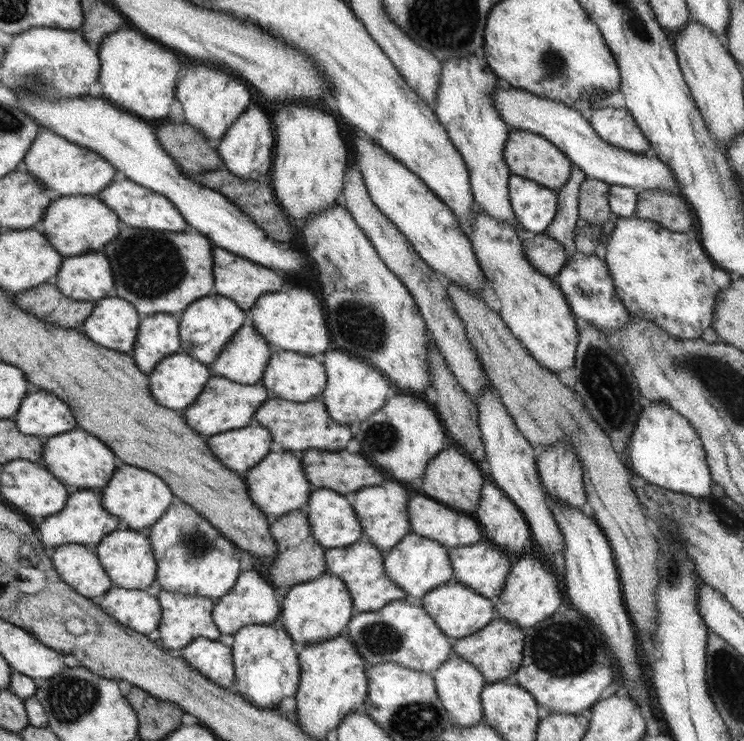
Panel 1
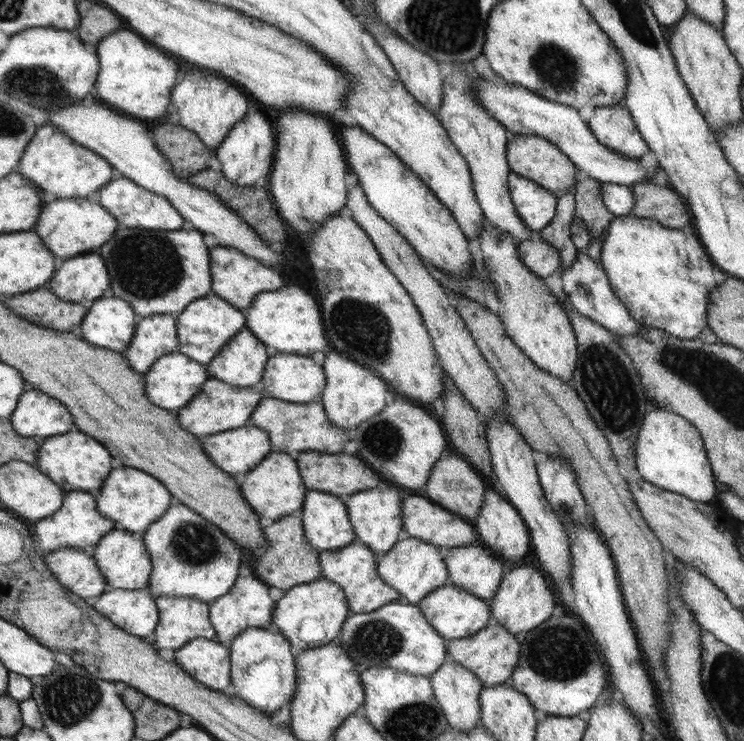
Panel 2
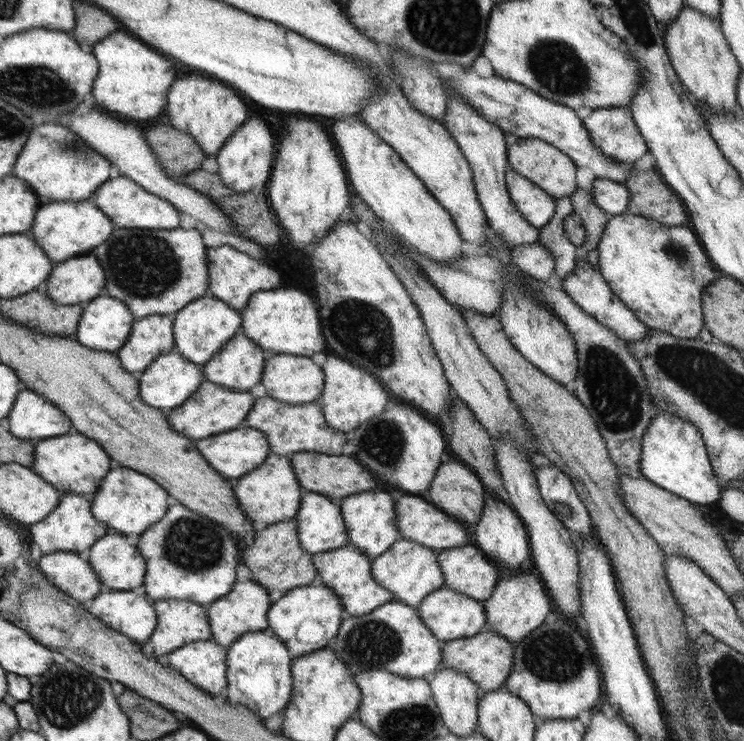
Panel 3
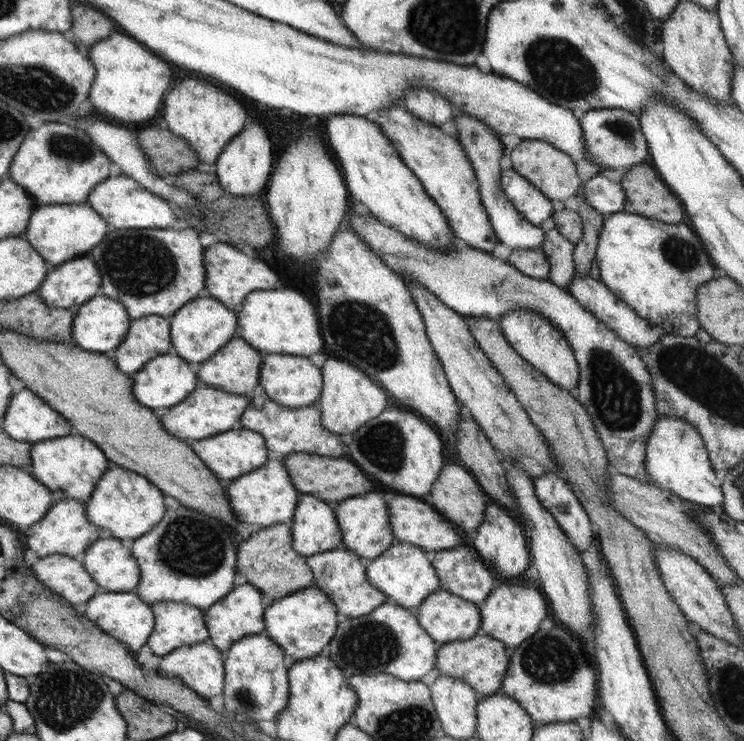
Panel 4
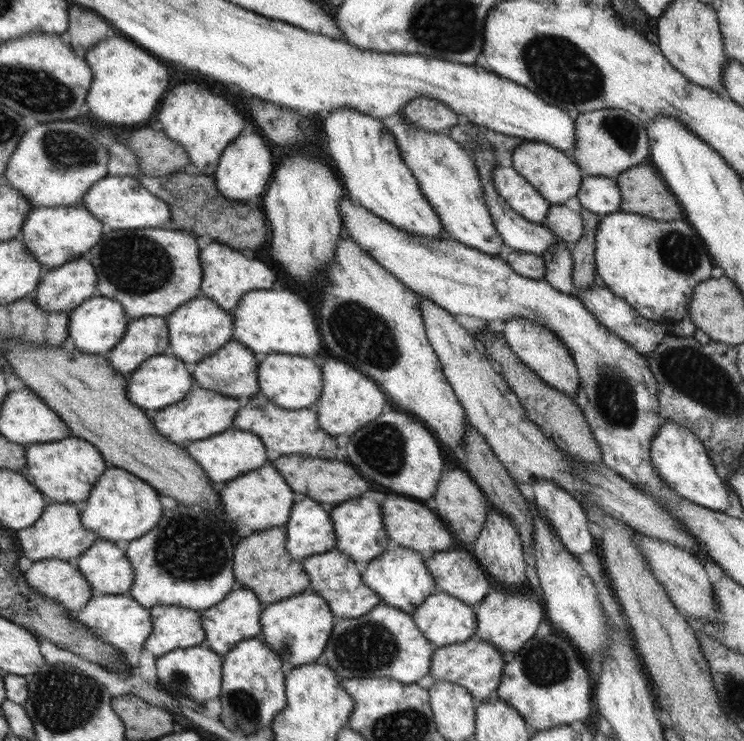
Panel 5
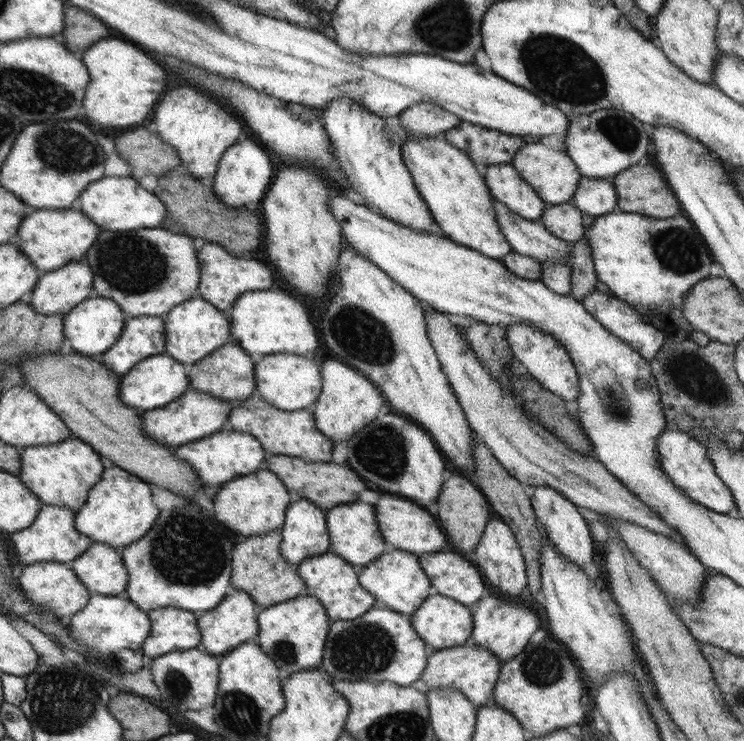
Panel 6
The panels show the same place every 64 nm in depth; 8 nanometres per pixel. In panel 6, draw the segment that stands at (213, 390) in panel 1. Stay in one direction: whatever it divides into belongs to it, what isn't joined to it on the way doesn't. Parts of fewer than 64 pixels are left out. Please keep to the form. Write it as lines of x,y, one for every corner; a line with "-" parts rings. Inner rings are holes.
189,387
180,399
173,400
164,408
155,408
154,412
146,412
145,432
150,432
148,435
152,440
176,448
178,444
192,443
227,429
226,422
232,412
232,406
232,401
220,400
208,392
198,392
196,388

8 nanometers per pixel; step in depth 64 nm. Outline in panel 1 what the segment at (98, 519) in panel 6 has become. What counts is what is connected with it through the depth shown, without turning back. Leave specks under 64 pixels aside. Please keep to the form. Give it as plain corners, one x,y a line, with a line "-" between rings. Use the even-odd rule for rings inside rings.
122,464
114,471
113,478
100,491
101,500
106,510
118,517
123,527
134,531
148,531
158,523
172,506
175,493
156,473
149,469
138,468
136,465

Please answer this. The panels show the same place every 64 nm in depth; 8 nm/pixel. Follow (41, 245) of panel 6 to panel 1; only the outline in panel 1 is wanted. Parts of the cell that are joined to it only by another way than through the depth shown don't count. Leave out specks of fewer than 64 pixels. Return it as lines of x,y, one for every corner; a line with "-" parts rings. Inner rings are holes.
98,195
55,196
38,227
62,256
72,257
102,250
104,244
116,238
120,220

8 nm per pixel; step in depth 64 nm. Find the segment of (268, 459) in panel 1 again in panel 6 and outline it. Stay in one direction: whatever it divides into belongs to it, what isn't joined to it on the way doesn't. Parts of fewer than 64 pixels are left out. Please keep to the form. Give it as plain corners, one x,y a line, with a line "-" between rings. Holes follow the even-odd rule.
267,467
220,486
213,498
214,518
230,528
240,539
250,536
265,536
268,532
280,530
294,498
285,483

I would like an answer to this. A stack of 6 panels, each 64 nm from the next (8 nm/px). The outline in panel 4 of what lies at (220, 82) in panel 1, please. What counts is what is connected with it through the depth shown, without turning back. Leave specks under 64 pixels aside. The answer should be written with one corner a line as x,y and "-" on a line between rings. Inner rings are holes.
186,78
171,88
165,97
165,109
160,117
161,124
176,136
188,140
200,161
206,164
214,164
218,160
225,147
244,128
246,118
246,108
234,96
196,78

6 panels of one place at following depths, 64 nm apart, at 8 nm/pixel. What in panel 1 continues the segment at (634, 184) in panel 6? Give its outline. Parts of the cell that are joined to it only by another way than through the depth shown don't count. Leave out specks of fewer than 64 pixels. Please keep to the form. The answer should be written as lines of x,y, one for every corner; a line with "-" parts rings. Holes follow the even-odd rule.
646,189
637,193
638,218
657,221
674,232
687,232
694,226
694,214
678,195
668,191

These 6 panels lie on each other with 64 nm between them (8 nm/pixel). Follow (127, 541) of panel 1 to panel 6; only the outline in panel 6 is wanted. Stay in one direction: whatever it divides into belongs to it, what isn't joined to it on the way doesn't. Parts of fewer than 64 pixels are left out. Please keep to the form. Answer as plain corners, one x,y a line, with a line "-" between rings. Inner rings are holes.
93,543
72,568
91,594
118,596
129,586
129,570
120,550
106,544

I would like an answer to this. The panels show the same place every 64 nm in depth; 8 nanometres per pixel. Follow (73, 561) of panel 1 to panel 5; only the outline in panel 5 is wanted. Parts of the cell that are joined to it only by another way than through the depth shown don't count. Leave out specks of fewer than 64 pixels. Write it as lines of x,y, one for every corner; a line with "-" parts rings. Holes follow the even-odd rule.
59,558
33,561
24,573
26,583
40,594
57,600
65,610
79,612
96,593
81,570

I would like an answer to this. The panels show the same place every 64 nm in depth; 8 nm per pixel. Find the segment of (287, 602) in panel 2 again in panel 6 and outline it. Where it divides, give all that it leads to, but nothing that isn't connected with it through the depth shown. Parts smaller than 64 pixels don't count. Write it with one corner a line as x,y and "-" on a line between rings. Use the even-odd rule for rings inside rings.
302,596
280,604
261,608
258,616
258,645
274,662
281,664
282,678
296,672
319,668
324,662
325,648
328,644
332,624
325,605
316,596

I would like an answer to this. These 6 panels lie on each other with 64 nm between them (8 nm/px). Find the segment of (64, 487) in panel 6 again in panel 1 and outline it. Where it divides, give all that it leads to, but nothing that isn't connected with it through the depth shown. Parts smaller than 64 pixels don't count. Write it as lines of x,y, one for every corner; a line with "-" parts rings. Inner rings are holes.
73,430
47,437
44,440
42,458
49,471
68,488
69,494
82,489
102,491
117,470
116,456
112,454
112,450
84,430

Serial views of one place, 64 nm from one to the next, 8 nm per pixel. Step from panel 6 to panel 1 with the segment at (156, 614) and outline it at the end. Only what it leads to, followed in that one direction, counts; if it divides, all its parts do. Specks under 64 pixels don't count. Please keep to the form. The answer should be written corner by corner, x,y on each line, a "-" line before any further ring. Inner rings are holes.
161,591
157,595
161,603
161,624
157,628
160,638
157,641
166,650
184,649
198,638
218,640
220,629
213,620
213,608
216,601
206,596
178,594
176,592

